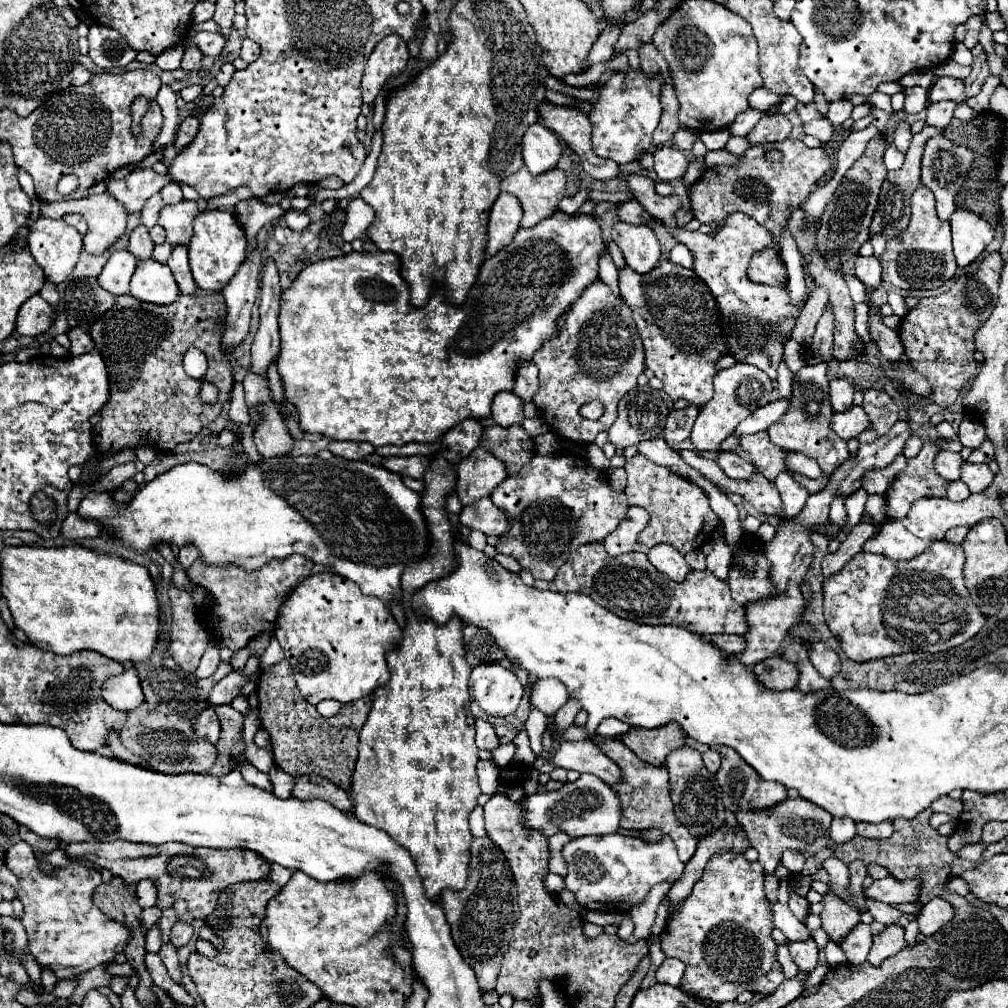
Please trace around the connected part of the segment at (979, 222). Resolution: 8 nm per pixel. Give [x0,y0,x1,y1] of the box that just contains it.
[949,209,993,267]

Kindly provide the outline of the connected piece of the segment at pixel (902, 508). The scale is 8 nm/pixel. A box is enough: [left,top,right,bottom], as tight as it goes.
[887,441,947,517]

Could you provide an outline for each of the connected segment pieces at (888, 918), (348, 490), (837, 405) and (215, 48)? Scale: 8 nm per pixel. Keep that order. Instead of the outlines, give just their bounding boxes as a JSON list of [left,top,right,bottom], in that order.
[[867,901,901,925],[77,455,431,605],[831,379,853,413],[189,31,225,55]]

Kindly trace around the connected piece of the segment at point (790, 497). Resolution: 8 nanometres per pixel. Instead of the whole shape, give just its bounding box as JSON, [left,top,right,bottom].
[775,473,807,517]

